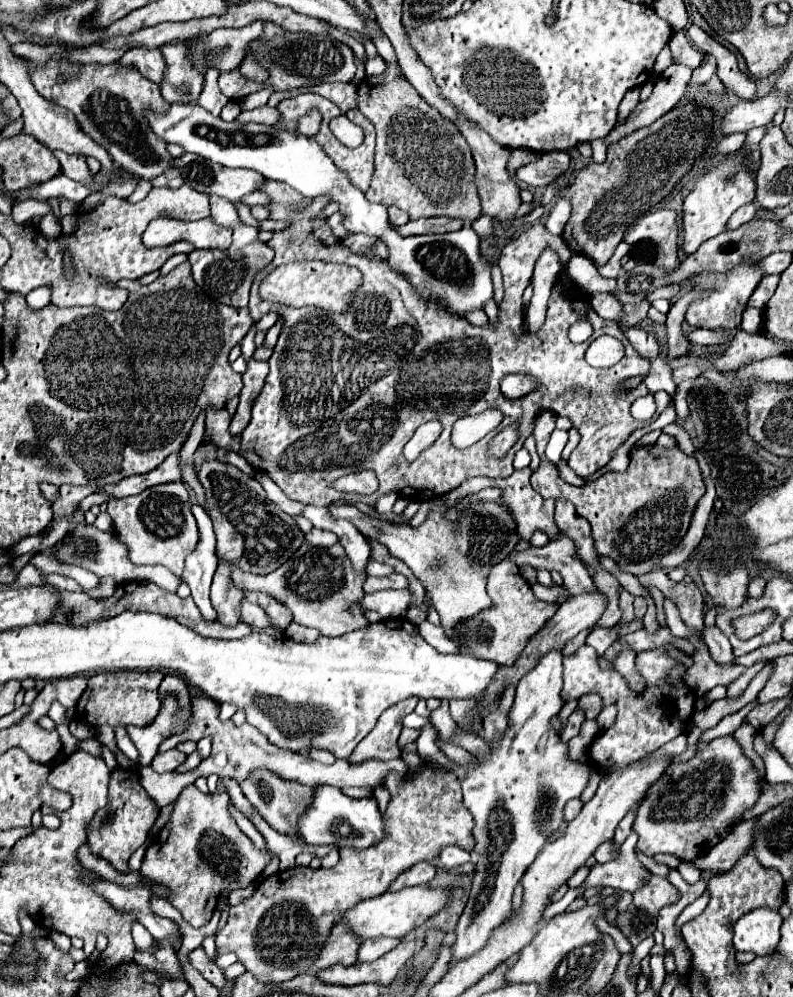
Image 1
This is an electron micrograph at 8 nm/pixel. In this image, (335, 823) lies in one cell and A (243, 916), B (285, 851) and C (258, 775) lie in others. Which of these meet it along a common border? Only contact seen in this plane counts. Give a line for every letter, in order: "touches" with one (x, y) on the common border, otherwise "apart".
A: touches (371, 844)
B: touches (313, 844)
C: touches (303, 812)

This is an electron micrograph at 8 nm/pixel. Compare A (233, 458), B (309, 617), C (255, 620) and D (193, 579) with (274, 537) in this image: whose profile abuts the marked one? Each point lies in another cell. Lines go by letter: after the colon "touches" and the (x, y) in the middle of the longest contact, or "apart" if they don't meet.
A: touches (240, 470)
B: touches (258, 574)
C: touches (240, 609)
D: touches (217, 561)

